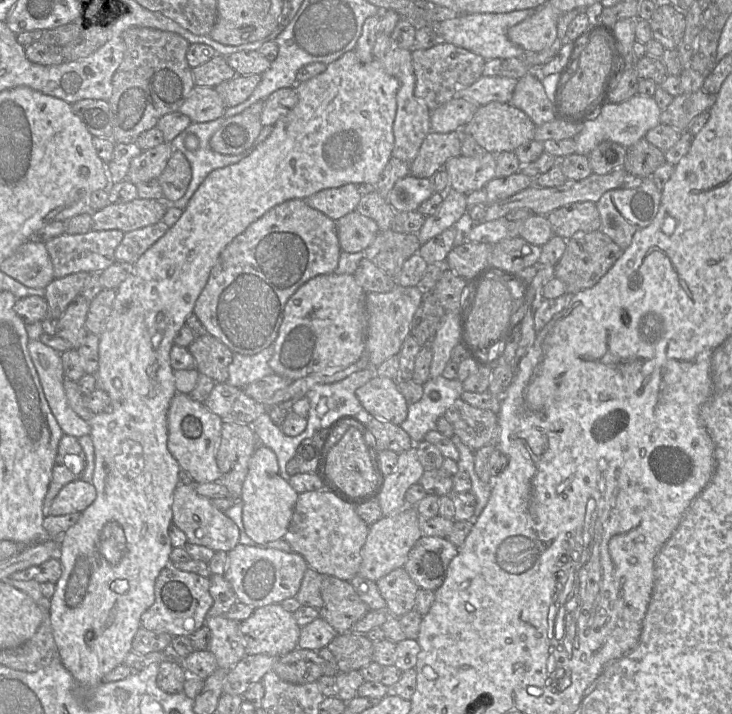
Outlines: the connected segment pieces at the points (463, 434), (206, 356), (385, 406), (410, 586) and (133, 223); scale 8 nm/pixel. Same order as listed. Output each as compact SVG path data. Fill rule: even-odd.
M459 398L448 408L444 417L452 425L454 434L459 436L472 451L477 451L491 441L497 441L498 449L498 415L496 412L476 408Z
M209 334L196 336L187 349L194 357L200 374L208 376L216 384L227 382L228 366L234 353L219 339Z
M375 375L355 391L364 416L374 417L395 425L407 418L408 403L398 388L397 380Z
M404 567L397 568L376 581L381 596L387 604L387 611L393 617L401 617L415 609L419 587Z
M136 198L128 203L110 203L98 211L90 211L93 230L121 230L124 233L156 224L163 220L169 203L164 200Z

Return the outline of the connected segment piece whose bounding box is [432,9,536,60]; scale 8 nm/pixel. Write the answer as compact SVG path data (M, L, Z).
M525 9L508 13L459 15L454 19L448 19L432 26L434 27L440 42L451 43L460 48L464 48L481 56L485 60L504 60L512 57L522 59L526 50L512 43L507 36L507 31L512 26L532 15L535 10L536 9Z

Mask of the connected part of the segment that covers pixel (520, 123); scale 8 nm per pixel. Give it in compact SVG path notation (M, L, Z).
M490 102L479 106L471 120L460 131L472 136L488 153L514 152L519 146L534 140L536 126L520 109L509 103Z

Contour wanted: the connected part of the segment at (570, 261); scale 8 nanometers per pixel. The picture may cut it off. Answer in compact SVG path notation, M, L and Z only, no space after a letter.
M602 231L577 235L567 240L566 249L554 266L555 277L566 286L566 293L575 295L595 286L612 268L623 250Z

